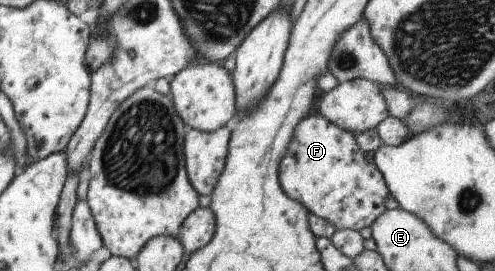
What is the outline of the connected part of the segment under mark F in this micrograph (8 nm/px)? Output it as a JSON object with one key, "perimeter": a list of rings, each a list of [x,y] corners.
{"perimeter":[[[319,114],[309,115],[309,117],[303,117],[295,127],[293,127],[293,139],[287,143],[287,149],[285,150],[285,155],[283,159],[279,162],[279,167],[277,170],[277,179],[279,181],[279,185],[281,186],[281,191],[285,193],[285,195],[289,196],[289,199],[295,199],[303,205],[303,207],[308,211],[309,214],[316,215],[317,217],[321,217],[321,219],[325,219],[327,223],[331,223],[333,225],[334,230],[343,231],[343,229],[350,229],[351,231],[360,231],[365,227],[371,227],[371,223],[377,219],[377,216],[387,209],[385,207],[385,201],[388,194],[388,189],[386,188],[385,182],[383,181],[381,173],[377,167],[375,167],[375,163],[373,163],[373,157],[371,161],[367,161],[365,159],[365,151],[359,149],[359,146],[356,144],[355,139],[353,138],[353,134],[351,132],[345,131],[340,127],[337,127],[334,123],[327,121],[327,119],[323,119]]]}

